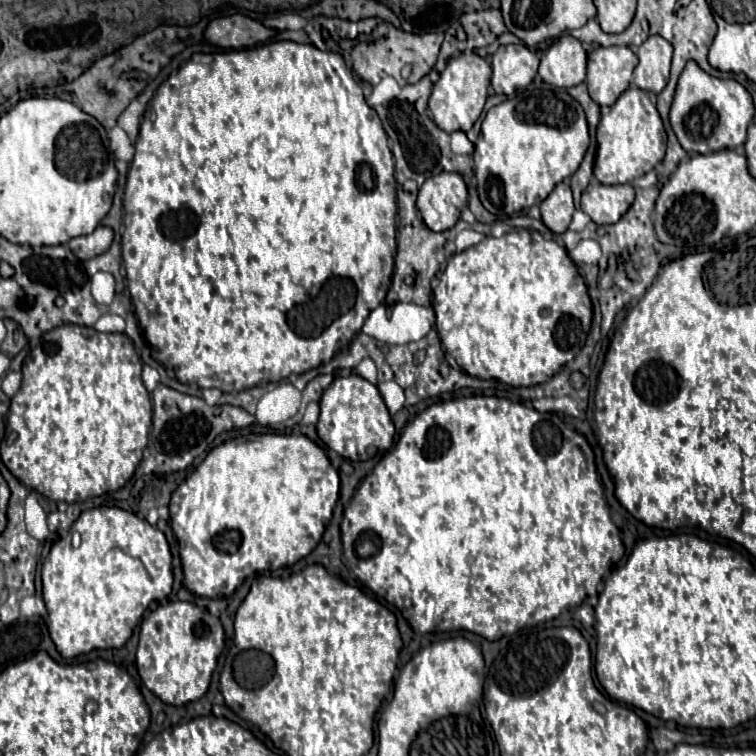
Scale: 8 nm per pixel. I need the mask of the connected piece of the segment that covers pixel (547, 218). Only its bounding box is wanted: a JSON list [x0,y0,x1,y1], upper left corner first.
[540,183,574,233]

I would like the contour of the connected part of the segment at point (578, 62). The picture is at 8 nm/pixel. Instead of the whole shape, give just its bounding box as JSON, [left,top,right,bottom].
[538,35,586,87]

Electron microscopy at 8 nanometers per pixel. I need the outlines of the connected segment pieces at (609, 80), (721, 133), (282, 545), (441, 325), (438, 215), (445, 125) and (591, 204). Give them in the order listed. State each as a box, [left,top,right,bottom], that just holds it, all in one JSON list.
[[588,47,638,107],[670,61,754,153],[170,434,340,599],[432,229,592,387],[416,173,468,231],[428,53,492,133],[580,179,632,225]]

